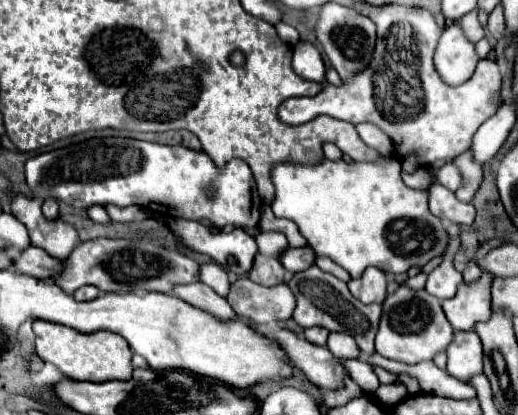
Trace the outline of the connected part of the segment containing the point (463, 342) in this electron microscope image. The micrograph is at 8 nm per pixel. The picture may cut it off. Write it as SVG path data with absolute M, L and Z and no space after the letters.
M455 332L453 342L447 348L447 372L461 380L469 382L473 374L483 370L483 350L479 336L471 332Z

